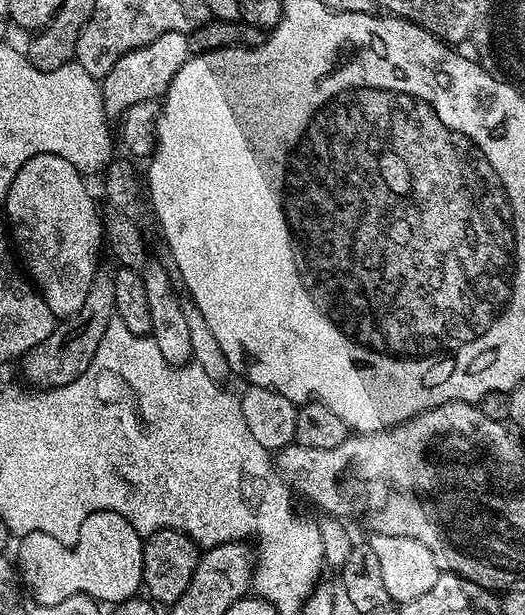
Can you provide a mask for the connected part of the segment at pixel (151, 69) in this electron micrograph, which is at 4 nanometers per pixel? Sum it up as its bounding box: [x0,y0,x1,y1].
[102,32,190,120]

